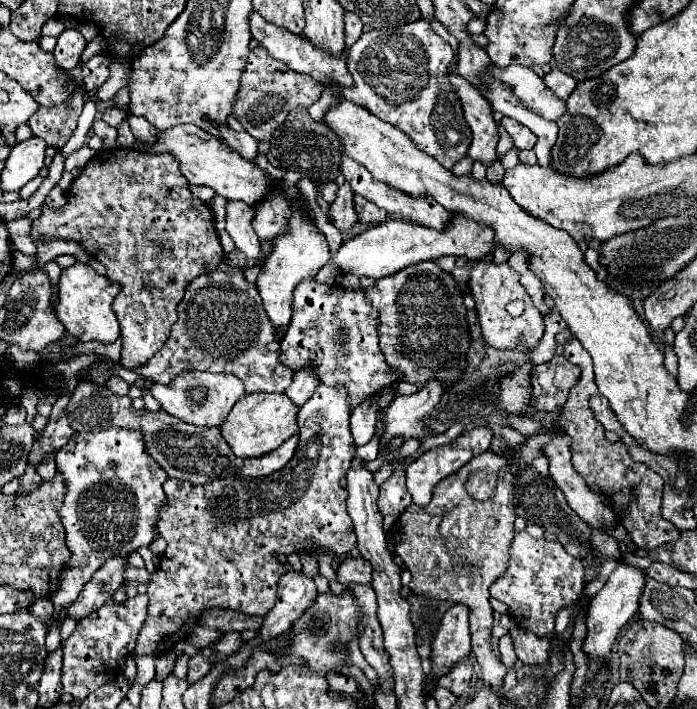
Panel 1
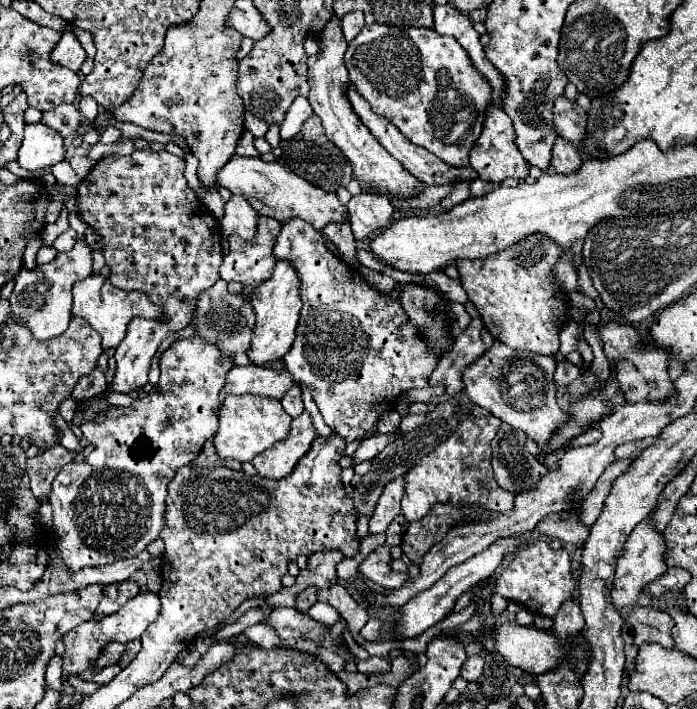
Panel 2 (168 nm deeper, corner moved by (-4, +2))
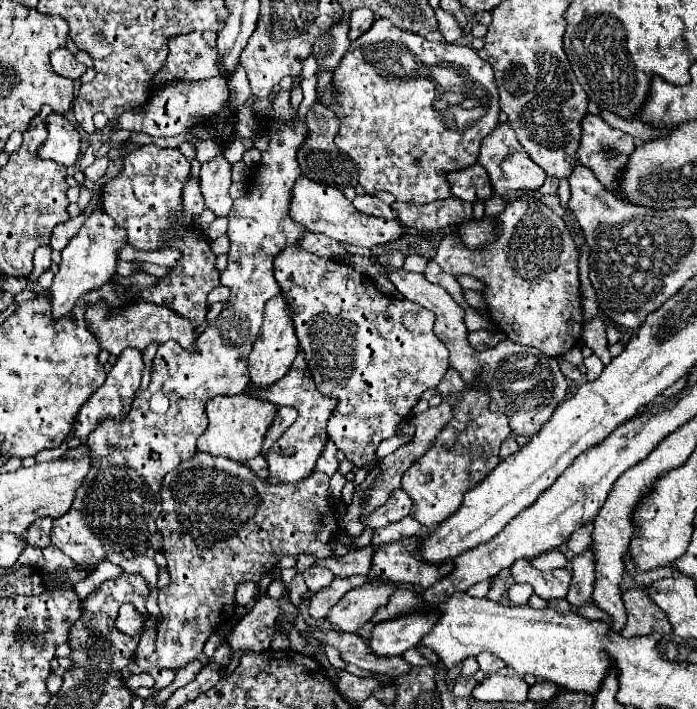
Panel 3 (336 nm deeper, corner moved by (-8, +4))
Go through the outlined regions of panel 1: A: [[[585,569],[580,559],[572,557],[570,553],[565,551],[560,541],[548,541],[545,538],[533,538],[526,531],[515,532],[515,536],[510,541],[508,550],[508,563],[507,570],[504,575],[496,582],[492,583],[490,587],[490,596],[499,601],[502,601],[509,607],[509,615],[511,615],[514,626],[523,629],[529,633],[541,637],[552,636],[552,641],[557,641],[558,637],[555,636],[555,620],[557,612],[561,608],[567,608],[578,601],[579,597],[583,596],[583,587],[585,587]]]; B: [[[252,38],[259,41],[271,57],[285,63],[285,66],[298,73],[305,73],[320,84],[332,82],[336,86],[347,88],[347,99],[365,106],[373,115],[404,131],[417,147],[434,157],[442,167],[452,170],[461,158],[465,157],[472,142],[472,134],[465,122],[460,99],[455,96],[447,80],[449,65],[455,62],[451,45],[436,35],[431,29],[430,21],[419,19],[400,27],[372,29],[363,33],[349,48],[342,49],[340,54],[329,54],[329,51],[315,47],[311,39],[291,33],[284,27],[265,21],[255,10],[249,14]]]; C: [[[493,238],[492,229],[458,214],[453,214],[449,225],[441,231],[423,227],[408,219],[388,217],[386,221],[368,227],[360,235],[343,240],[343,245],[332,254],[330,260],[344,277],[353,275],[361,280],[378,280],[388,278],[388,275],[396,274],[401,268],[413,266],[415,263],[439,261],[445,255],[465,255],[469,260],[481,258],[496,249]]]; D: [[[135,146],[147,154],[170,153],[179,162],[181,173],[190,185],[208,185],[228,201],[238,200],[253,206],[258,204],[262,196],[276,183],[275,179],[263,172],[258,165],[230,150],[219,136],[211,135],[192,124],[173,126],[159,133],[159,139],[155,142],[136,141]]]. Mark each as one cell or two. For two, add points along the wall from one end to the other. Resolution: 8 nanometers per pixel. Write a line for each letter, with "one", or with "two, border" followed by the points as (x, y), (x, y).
A: one
B: two, border (348, 48), (345, 61), (352, 84), (346, 87)
C: one
D: one

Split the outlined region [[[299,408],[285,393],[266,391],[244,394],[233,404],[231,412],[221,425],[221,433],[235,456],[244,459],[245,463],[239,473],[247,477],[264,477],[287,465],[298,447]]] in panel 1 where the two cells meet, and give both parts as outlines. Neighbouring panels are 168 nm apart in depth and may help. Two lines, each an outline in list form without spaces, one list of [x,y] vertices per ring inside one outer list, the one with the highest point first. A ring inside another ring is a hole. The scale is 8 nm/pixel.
[[[258,391],[244,394],[233,404],[221,425],[222,438],[229,444],[236,457],[256,458],[277,450],[287,439],[299,434],[297,414],[299,406],[294,405],[285,393]]]
[[[293,435],[283,445],[277,447],[277,450],[270,451],[269,454],[244,459],[245,463],[239,473],[247,477],[264,477],[276,473],[293,458],[298,442],[298,435]]]

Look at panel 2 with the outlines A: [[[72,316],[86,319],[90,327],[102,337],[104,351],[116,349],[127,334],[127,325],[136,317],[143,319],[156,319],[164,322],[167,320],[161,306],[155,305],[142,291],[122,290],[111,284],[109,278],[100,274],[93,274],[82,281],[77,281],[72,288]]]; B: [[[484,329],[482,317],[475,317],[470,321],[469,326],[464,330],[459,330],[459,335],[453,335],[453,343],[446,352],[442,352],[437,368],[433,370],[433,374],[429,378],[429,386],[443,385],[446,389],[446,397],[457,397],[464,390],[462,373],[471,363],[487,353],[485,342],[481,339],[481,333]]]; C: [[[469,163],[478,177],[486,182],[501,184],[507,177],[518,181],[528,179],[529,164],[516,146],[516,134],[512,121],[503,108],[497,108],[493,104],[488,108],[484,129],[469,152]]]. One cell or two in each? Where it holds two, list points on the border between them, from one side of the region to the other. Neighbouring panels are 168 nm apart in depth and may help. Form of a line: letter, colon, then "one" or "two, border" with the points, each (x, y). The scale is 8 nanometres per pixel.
A: one
B: one
C: one

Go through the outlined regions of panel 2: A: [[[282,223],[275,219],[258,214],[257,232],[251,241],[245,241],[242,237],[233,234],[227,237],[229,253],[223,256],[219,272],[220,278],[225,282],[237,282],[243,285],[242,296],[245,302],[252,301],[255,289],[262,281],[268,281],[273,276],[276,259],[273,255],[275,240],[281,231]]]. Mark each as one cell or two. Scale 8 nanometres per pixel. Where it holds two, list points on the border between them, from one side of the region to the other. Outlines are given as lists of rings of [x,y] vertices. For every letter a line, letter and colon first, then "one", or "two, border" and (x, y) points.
A: one

